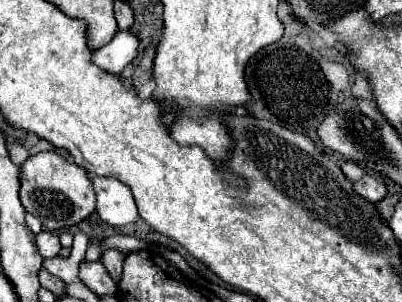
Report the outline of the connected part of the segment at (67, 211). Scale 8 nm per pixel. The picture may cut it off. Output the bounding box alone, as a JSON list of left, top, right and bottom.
[19,151,95,231]

